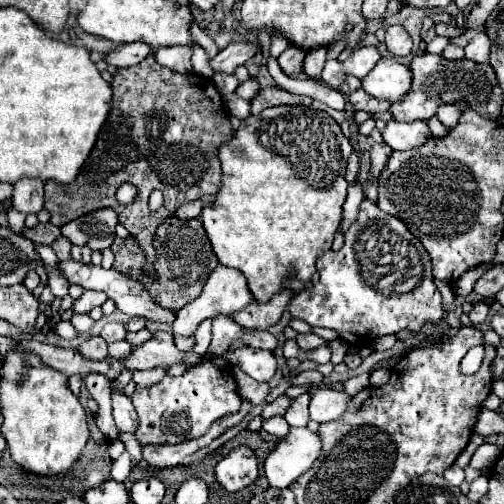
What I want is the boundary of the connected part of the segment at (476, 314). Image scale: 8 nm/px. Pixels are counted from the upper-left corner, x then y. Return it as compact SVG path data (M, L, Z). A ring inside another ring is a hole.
M479 302L479 304L475 304L473 310L469 312L469 320L471 320L473 324L479 324L479 322L483 322L483 320L487 318L487 314L489 314L489 306L483 304L483 302Z

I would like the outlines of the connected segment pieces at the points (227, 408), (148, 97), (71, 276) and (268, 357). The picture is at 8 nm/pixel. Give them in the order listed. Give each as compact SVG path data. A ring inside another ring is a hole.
M203 356L183 376L165 376L161 382L149 388L137 388L131 396L135 412L139 416L137 440L139 444L179 444L203 436L209 426L241 408L241 396L237 392L231 364L223 356Z
M155 52L149 54L145 62L119 68L113 76L111 88L111 112L105 126L99 130L89 158L73 184L59 184L55 180L45 182L45 210L51 214L51 224L63 226L65 222L99 208L113 208L119 222L145 250L145 272L151 274L151 262L155 258L153 234L157 226L173 216L181 204L205 194L217 194L221 186L217 150L233 138L233 128L225 114L221 94L211 78L195 72L173 72L157 64ZM125 182L137 188L137 196L129 206L119 204L115 198L117 188ZM153 190L161 190L165 198L163 206L155 212L151 212L147 204Z
M73 258L69 260L61 260L57 262L57 268L61 270L61 274L67 278L69 284L77 284L85 290L101 290L105 292L117 306L119 312L135 318L135 316L143 316L147 320L157 320L157 322L165 322L165 324L173 324L175 322L175 312L173 310L165 310L161 306L157 306L151 298L151 294L143 288L143 284L139 280L133 280L125 274L119 274L117 270L105 270L101 266L93 266L93 264L83 264L83 262L75 262Z
M243 346L239 350L229 350L225 358L231 364L241 366L241 370L249 374L251 378L255 378L257 382L269 382L277 372L277 360L273 352L269 350L257 350L257 348Z

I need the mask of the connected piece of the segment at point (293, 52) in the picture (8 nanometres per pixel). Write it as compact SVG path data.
M289 46L281 56L279 56L279 66L285 74L301 74L301 66L303 66L303 58L305 58L305 50L301 50L299 46Z

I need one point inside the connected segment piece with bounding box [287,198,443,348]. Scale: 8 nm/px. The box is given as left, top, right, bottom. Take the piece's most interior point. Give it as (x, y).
(380, 282)

